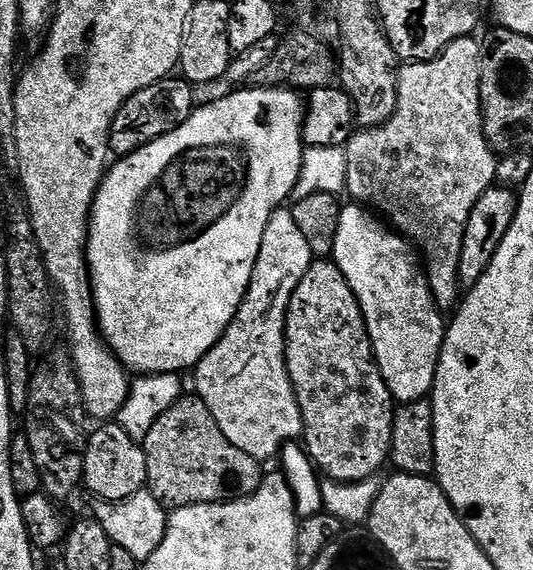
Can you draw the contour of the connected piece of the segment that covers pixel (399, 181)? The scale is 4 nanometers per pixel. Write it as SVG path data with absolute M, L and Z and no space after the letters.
M464 36L455 42L451 42L451 46L443 49L440 56L436 56L433 60L402 63L397 74L397 109L395 114L391 114L389 121L386 124L379 125L377 128L354 131L348 144L344 147L345 157L347 158L345 192L349 196L348 199L376 210L413 245L423 261L423 271L429 278L429 288L433 292L433 300L437 303L438 308L442 310L456 309L462 299L463 285L459 278L459 270L463 258L463 234L467 230L467 218L471 218L471 210L475 210L475 202L479 202L479 198L483 198L483 194L488 188L494 187L497 179L499 156L490 148L489 139L485 136L485 124L481 121L481 58L483 48L478 41L477 44L475 41L476 39L473 36Z

